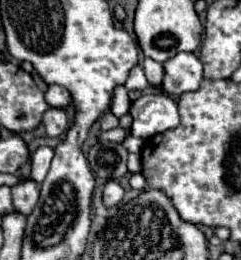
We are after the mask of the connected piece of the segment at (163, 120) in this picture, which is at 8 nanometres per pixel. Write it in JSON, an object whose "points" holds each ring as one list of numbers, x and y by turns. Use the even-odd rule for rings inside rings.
{"points":[[144,94,130,104,132,134,138,138,152,138,154,134,172,130,180,124,176,102,168,94]]}

